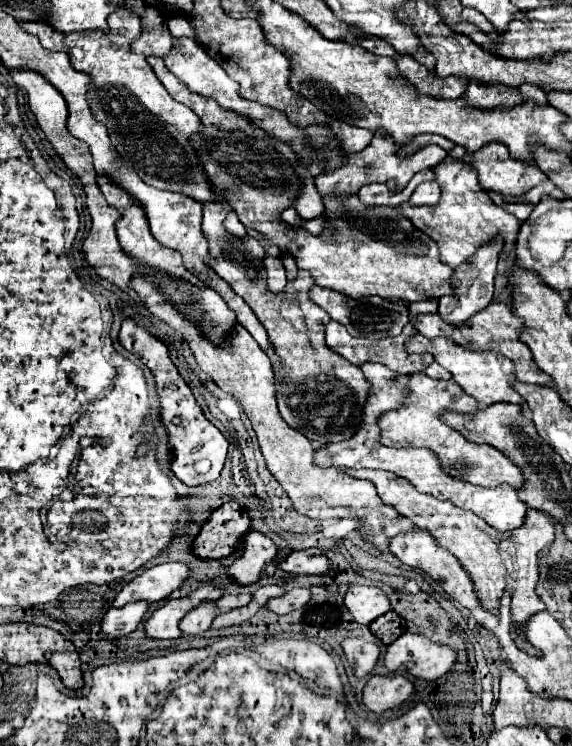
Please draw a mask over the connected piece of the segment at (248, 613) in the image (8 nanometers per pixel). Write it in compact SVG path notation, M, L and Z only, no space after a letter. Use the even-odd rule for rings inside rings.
M254 595L248 605L218 615L218 617L212 621L212 627L214 627L214 629L222 629L222 627L230 627L230 625L238 625L238 623L248 621L260 607L264 607L266 599L268 599L266 595Z

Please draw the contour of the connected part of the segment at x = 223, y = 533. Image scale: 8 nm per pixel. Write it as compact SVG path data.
M236 501L218 507L202 525L192 549L198 557L220 559L236 551L244 535L250 531L250 515Z

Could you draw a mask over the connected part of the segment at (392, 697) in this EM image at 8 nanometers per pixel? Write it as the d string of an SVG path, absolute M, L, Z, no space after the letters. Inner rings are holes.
M372 675L364 687L364 705L374 711L382 713L406 701L414 685L404 675Z

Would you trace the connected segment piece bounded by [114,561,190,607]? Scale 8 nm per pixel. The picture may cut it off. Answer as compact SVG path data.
M168 561L146 569L132 579L114 599L114 607L122 607L130 601L160 601L178 589L190 575L190 567L182 561Z

